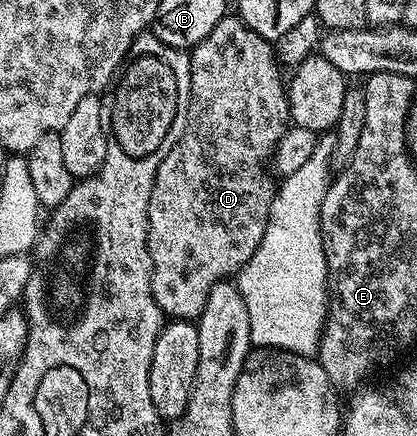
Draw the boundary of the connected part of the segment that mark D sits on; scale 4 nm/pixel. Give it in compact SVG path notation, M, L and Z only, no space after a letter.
M227 16L189 51L190 71L190 107L184 124L184 132L180 140L172 149L165 151L159 157L156 168L156 180L152 184L152 192L148 200L148 256L150 257L150 283L152 296L156 304L162 309L163 315L170 320L196 320L204 312L208 294L217 282L229 279L235 272L241 270L242 265L254 255L256 248L260 248L260 240L264 240L264 232L268 228L268 220L272 212L272 200L276 189L275 179L268 169L268 160L273 159L274 149L288 129L290 122L290 99L287 87L284 85L284 74L278 71L278 62L274 59L275 47L264 36L256 36L248 24L244 24L237 16Z

